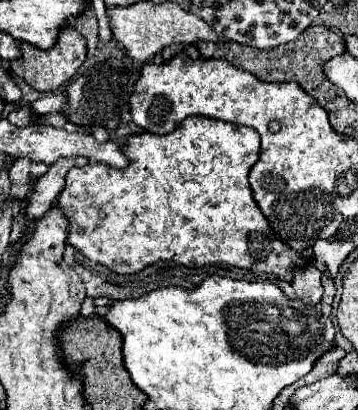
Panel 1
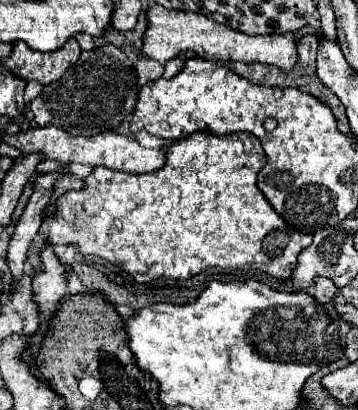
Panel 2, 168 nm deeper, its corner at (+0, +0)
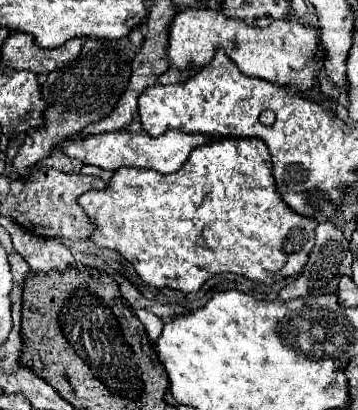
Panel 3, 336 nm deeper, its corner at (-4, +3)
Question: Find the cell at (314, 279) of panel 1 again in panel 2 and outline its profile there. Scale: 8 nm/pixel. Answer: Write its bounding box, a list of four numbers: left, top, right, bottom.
[313,277,337,303]

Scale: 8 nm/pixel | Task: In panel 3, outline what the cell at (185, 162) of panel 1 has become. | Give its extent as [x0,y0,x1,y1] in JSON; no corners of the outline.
[79,138,317,292]

